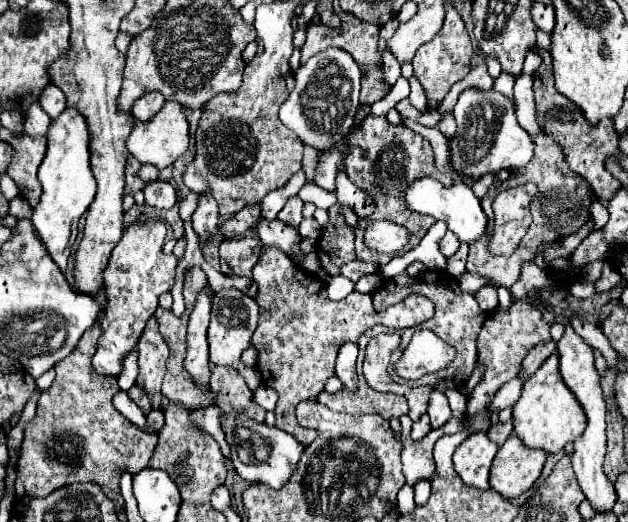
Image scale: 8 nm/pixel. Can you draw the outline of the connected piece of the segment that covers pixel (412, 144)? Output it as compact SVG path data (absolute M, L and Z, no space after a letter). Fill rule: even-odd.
M367 115L357 129L349 135L349 155L345 159L345 173L351 179L353 185L363 189L375 203L375 211L371 217L359 217L357 227L353 227L355 235L363 239L365 227L377 219L389 219L397 225L403 225L411 231L411 249L419 245L419 241L425 237L427 229L435 223L433 217L415 213L405 203L405 189L413 185L413 181L421 177L433 177L433 179L451 179L449 175L443 175L435 169L433 163L433 149L427 139L413 133L405 125L391 125L385 117L373 117Z

